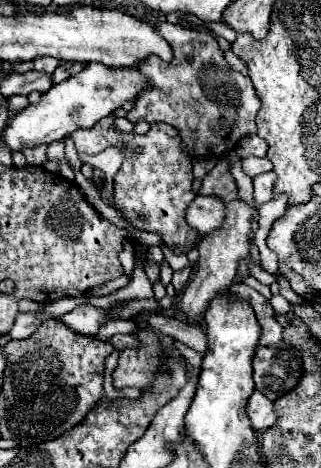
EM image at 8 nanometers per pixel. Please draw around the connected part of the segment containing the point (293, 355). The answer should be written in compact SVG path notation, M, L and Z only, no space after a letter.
M258 347L252 367L256 389L270 401L290 393L304 373L300 351L294 347Z

